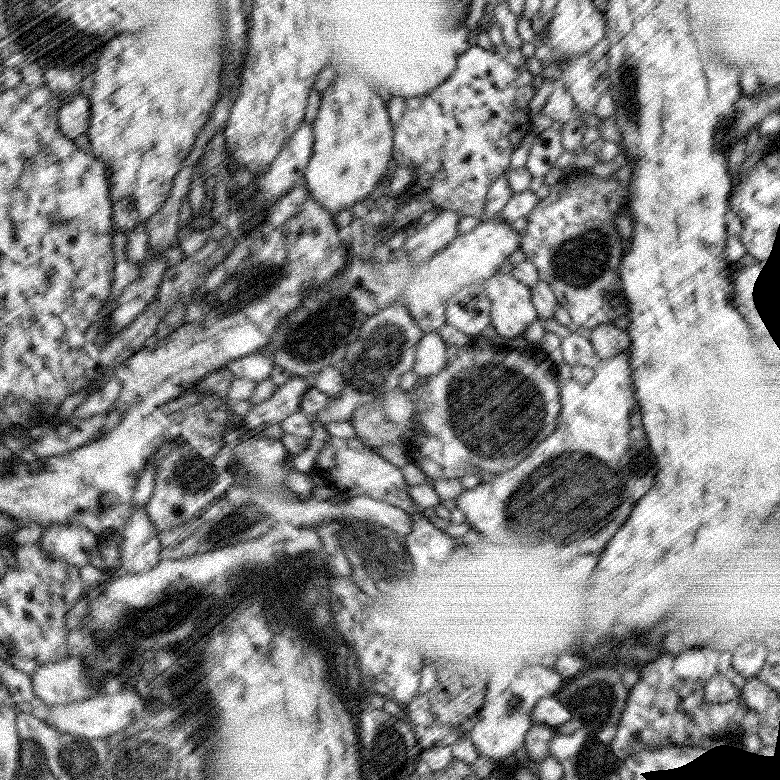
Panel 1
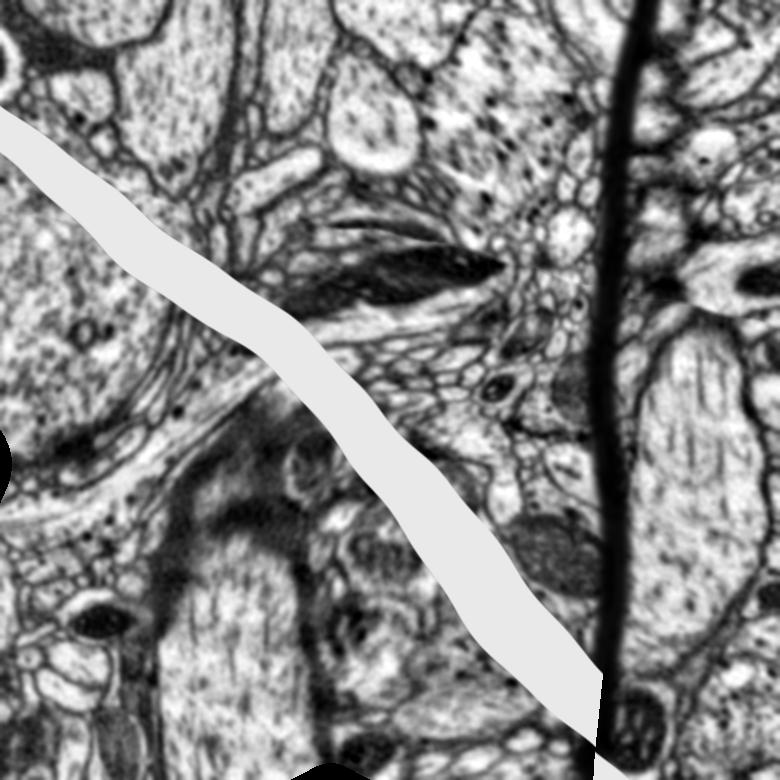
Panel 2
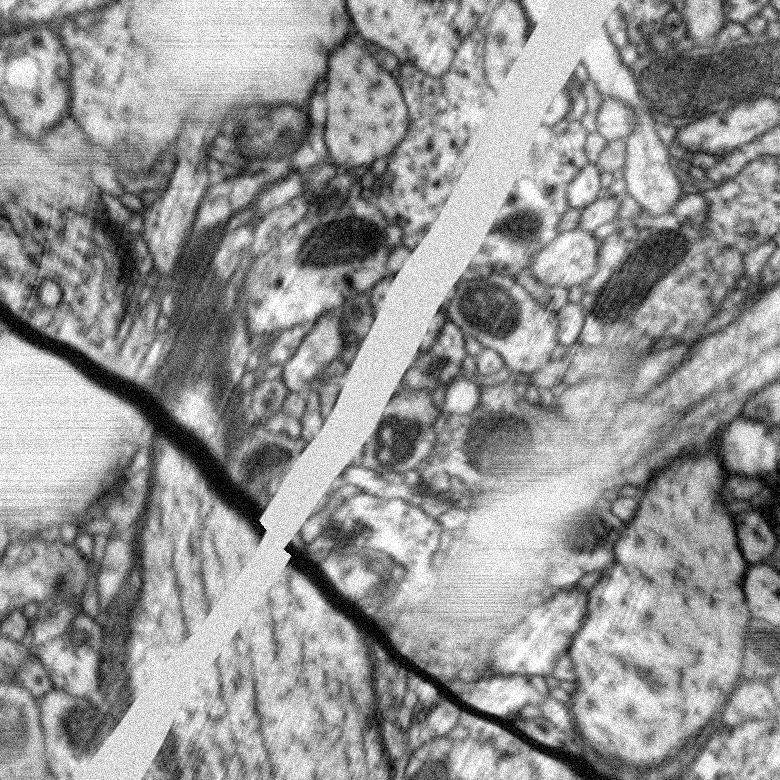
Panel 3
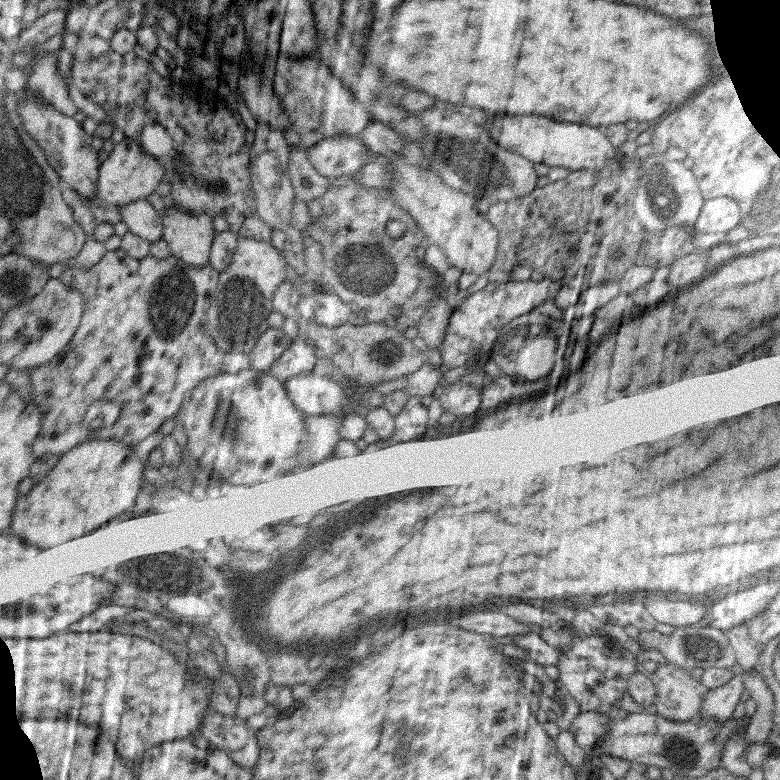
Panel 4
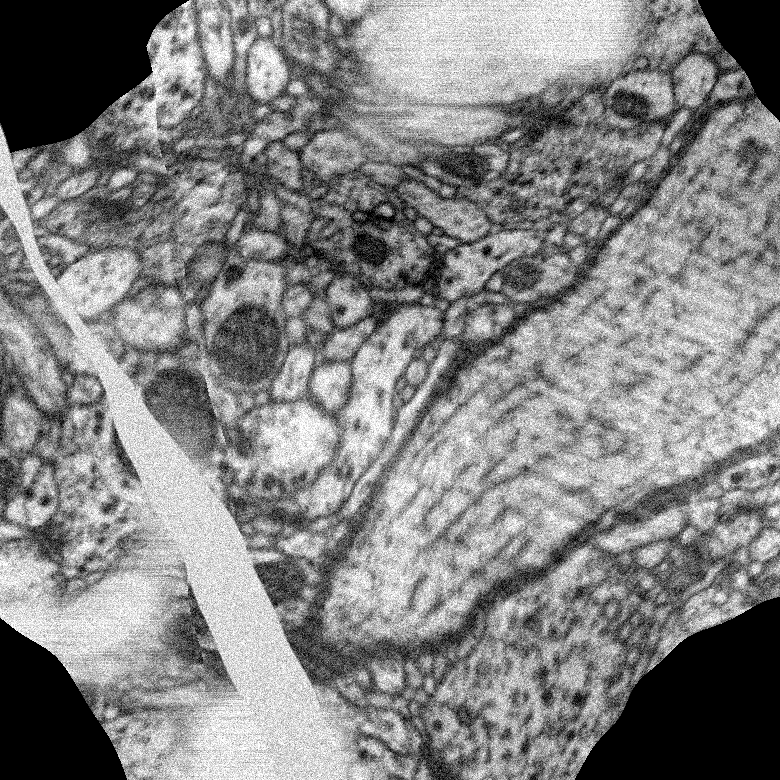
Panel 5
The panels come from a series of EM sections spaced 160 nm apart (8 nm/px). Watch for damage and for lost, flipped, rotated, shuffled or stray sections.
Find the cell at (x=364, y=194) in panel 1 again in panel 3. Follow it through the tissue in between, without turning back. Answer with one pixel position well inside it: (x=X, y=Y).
(x=368, y=118)

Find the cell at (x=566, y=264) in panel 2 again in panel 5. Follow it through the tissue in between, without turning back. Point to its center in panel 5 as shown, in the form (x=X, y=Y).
(x=150, y=316)

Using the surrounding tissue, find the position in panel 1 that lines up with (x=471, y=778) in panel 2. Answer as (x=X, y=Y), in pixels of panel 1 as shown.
(x=443, y=776)

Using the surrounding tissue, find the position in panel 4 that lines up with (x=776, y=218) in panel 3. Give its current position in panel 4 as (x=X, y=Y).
(x=127, y=67)

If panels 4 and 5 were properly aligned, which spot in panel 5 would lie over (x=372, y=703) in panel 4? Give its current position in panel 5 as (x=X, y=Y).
(x=487, y=684)

